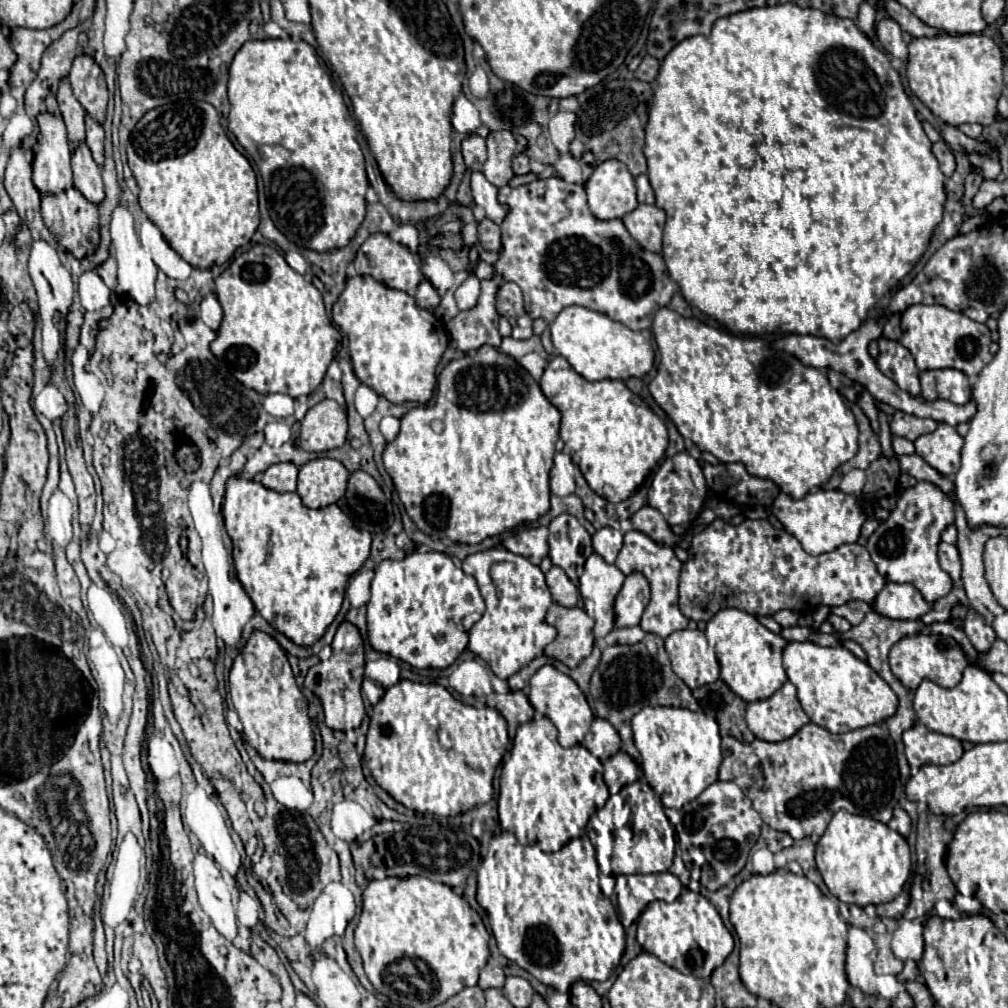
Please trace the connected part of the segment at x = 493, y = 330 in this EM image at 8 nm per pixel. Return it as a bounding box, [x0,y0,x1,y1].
[447,270,503,350]

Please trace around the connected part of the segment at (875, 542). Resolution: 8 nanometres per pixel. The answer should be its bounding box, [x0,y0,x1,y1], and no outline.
[867,482,955,602]

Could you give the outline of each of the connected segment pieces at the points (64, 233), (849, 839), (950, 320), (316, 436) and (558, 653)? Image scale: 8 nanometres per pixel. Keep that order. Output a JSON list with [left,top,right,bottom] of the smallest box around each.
[[41,188,99,258],[817,810,911,904],[901,304,993,380],[299,400,347,452],[545,602,593,668]]

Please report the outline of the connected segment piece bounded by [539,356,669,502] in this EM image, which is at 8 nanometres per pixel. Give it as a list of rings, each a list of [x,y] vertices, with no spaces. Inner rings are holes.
[[[555,356],[549,360],[539,386],[561,412],[563,452],[581,468],[591,490],[609,502],[627,500],[663,460],[669,444],[665,424],[621,380],[587,382],[563,356]]]

